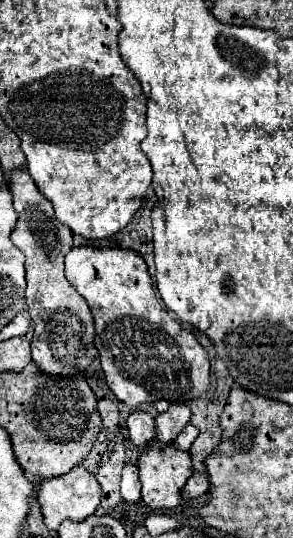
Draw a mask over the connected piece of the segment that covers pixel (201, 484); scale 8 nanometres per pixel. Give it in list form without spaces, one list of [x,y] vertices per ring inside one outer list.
[[[194,471],[192,477],[186,481],[186,485],[184,485],[184,489],[182,489],[182,495],[184,495],[186,501],[190,501],[190,499],[200,497],[200,495],[206,493],[206,491],[208,491],[208,479],[206,479],[206,475]]]

